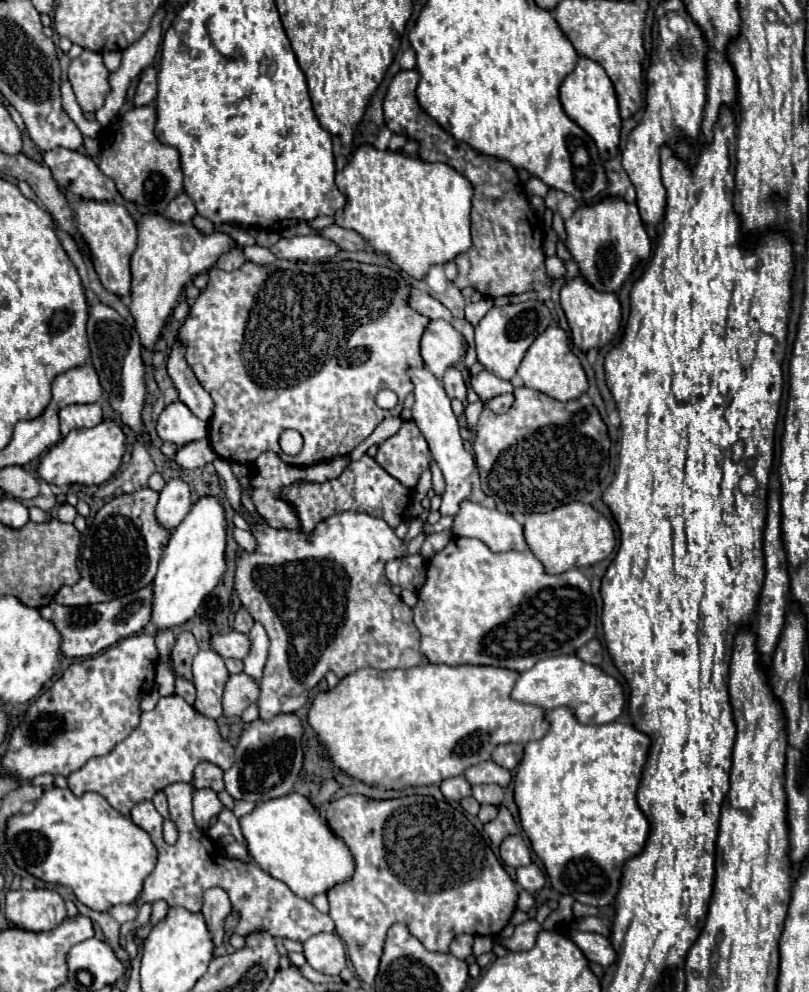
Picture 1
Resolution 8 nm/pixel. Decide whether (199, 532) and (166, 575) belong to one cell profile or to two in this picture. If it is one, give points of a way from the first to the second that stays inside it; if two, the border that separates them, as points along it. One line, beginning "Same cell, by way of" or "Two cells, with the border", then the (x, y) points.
Same cell, by way of (181, 557)

